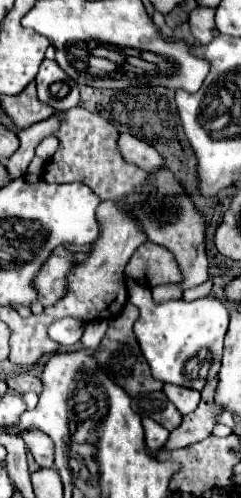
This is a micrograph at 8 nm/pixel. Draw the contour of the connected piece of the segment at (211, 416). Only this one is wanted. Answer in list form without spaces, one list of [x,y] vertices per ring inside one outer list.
[[[217,377],[207,381],[207,385],[201,391],[201,403],[199,407],[183,417],[183,423],[179,429],[171,431],[171,437],[165,445],[165,449],[181,449],[193,443],[203,441],[203,437],[209,437],[213,427],[217,425],[217,417],[223,411],[215,403],[215,391],[217,391]]]

